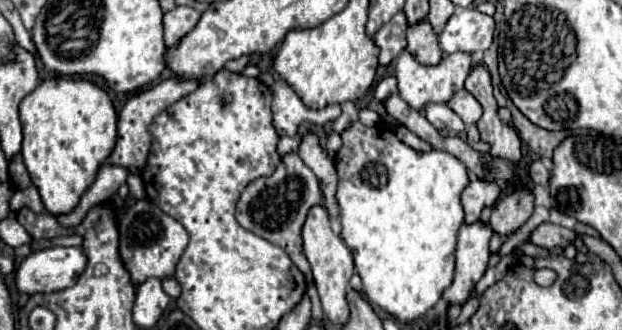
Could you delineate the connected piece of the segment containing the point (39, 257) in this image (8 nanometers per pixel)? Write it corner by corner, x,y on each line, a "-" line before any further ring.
52,246
38,250
30,254
26,260
22,260
18,272
16,272
16,288
24,294
36,294
36,292
58,292
64,288
70,288
76,284
78,276
86,268
86,252
82,246

